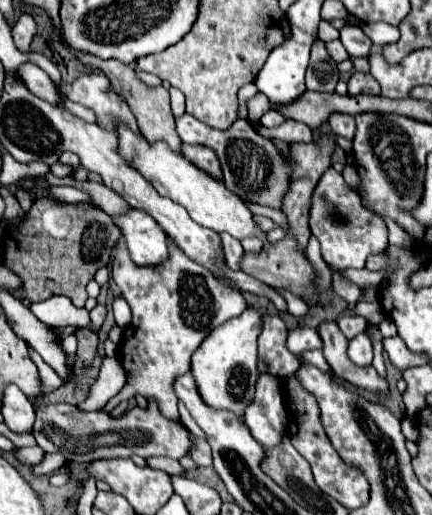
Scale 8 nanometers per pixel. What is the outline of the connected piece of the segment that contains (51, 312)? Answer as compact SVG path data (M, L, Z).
M49 297L45 301L33 303L31 311L33 311L33 315L37 315L41 319L41 323L45 323L49 327L75 325L75 327L89 329L93 333L99 331L99 329L93 329L91 319L89 319L89 311L77 309L67 297Z

